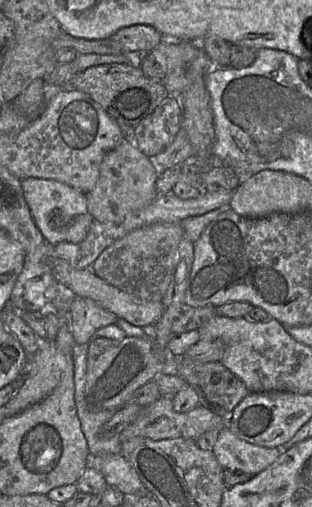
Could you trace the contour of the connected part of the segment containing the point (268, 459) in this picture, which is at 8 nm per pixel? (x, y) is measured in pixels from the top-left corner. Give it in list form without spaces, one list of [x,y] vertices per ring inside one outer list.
[[[228,426],[219,431],[213,453],[224,469],[257,475],[281,455],[278,447],[267,448],[236,436]]]

